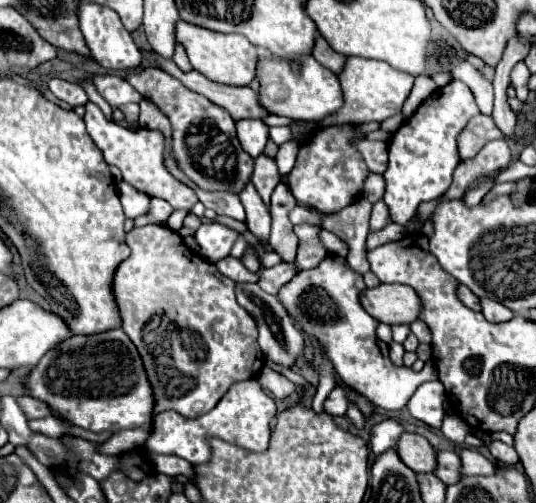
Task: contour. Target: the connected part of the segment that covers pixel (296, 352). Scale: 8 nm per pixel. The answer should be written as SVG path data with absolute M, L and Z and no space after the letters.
M237 284L237 302L255 318L259 328L259 346L265 358L283 368L291 368L295 360L303 354L303 334L295 328L281 302L275 300L275 296L265 294L257 284Z

